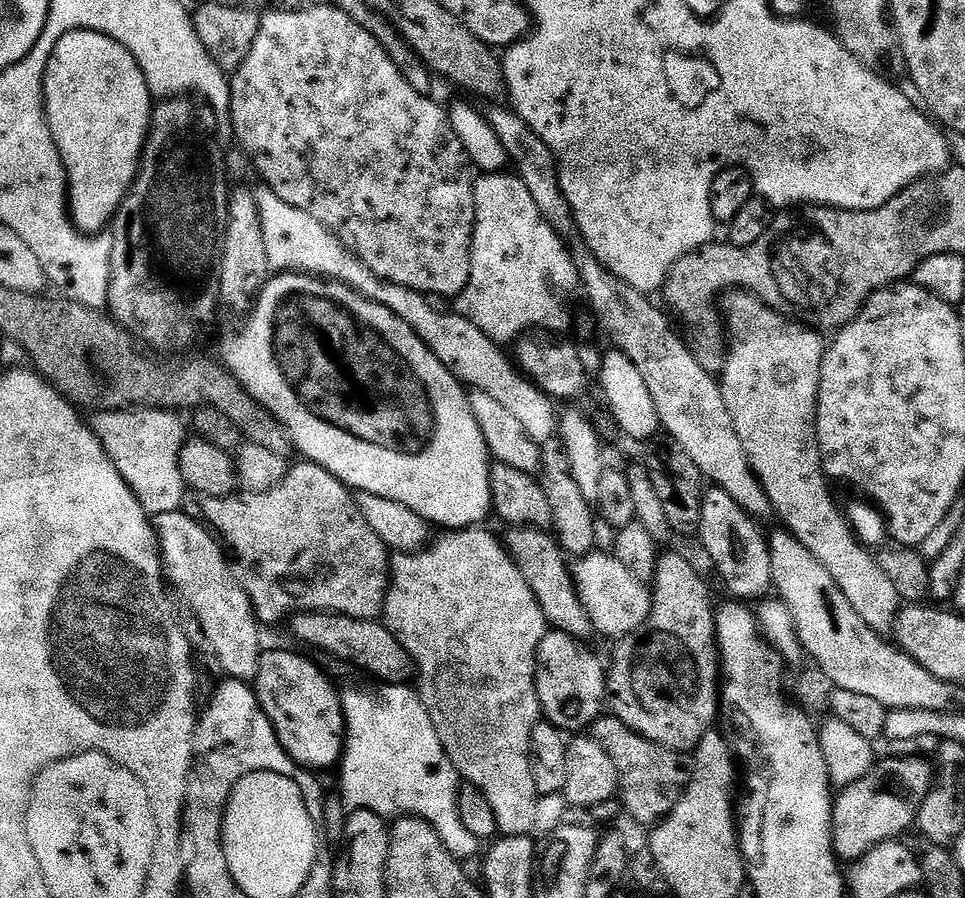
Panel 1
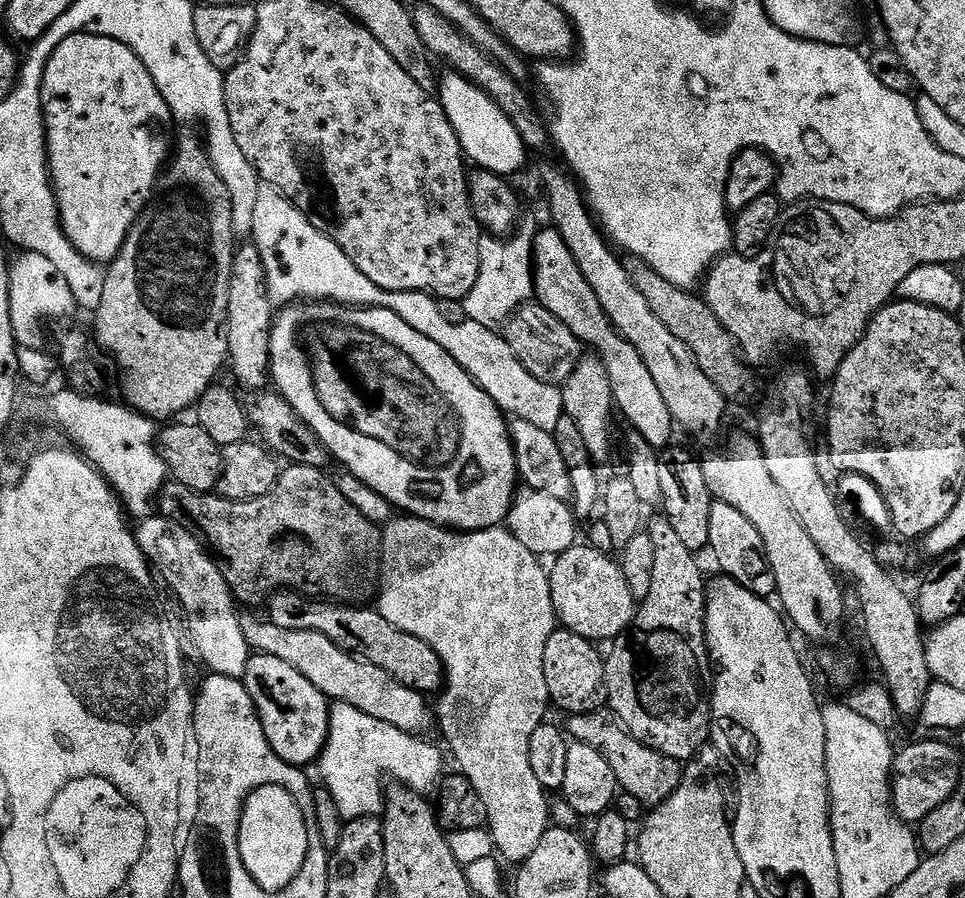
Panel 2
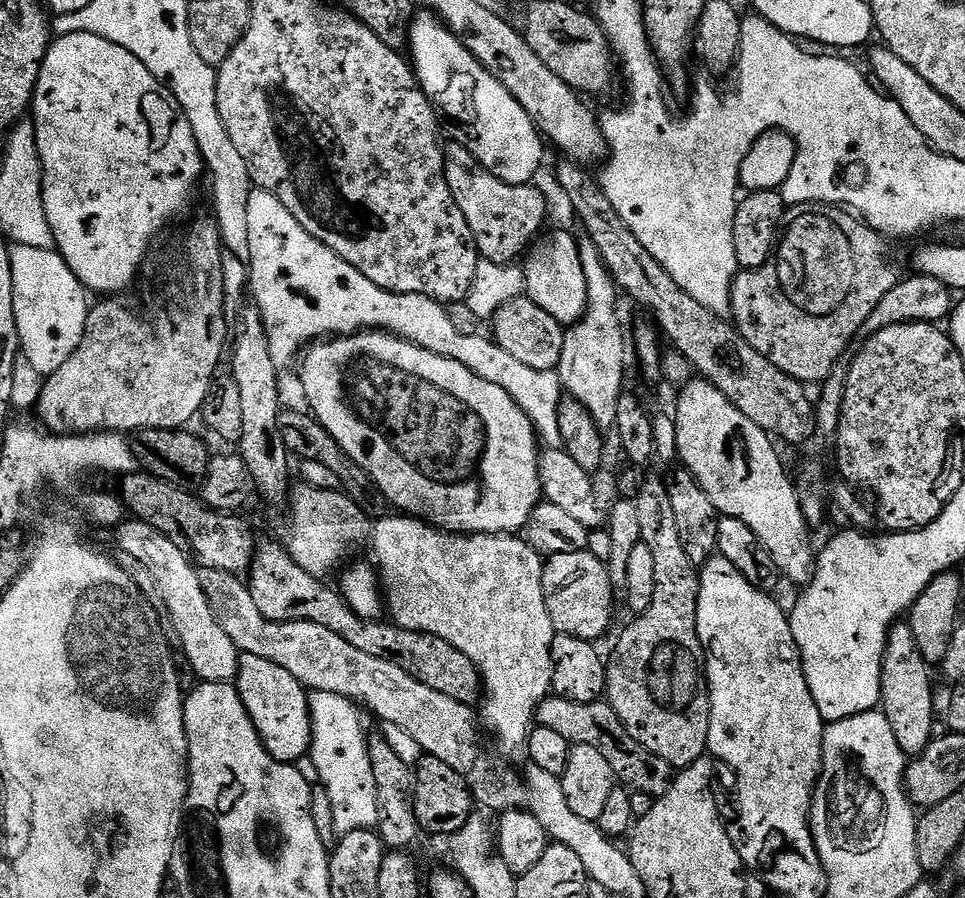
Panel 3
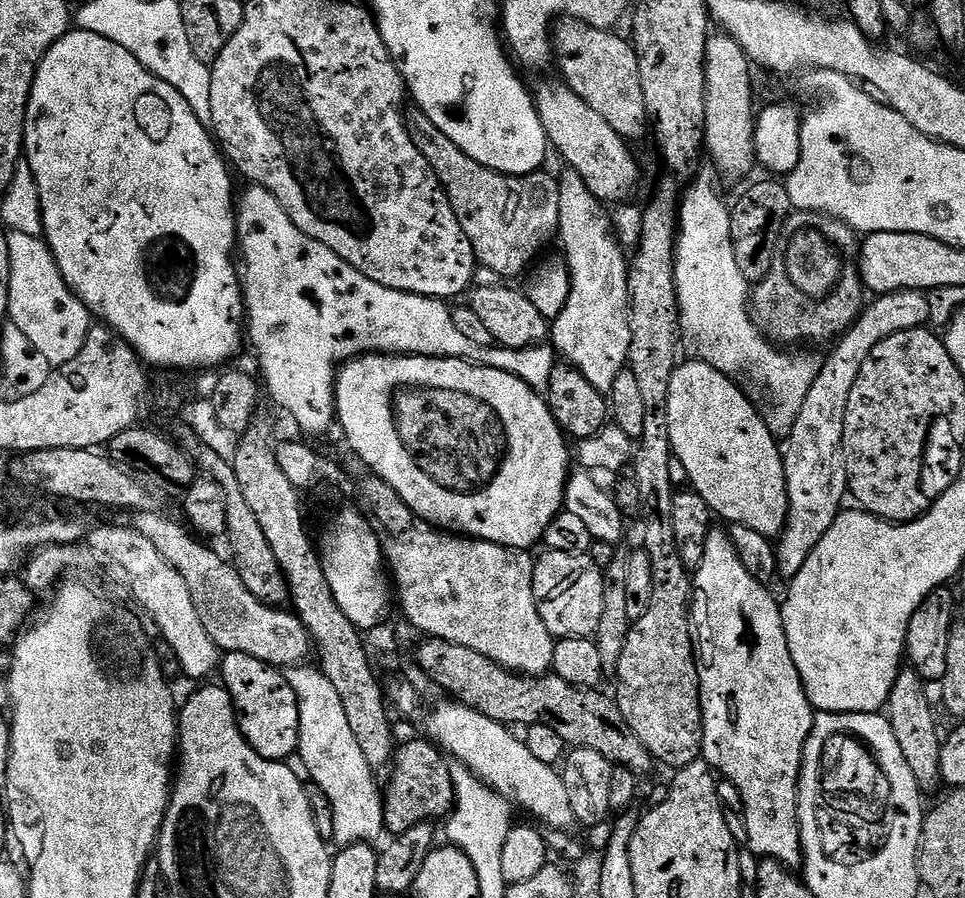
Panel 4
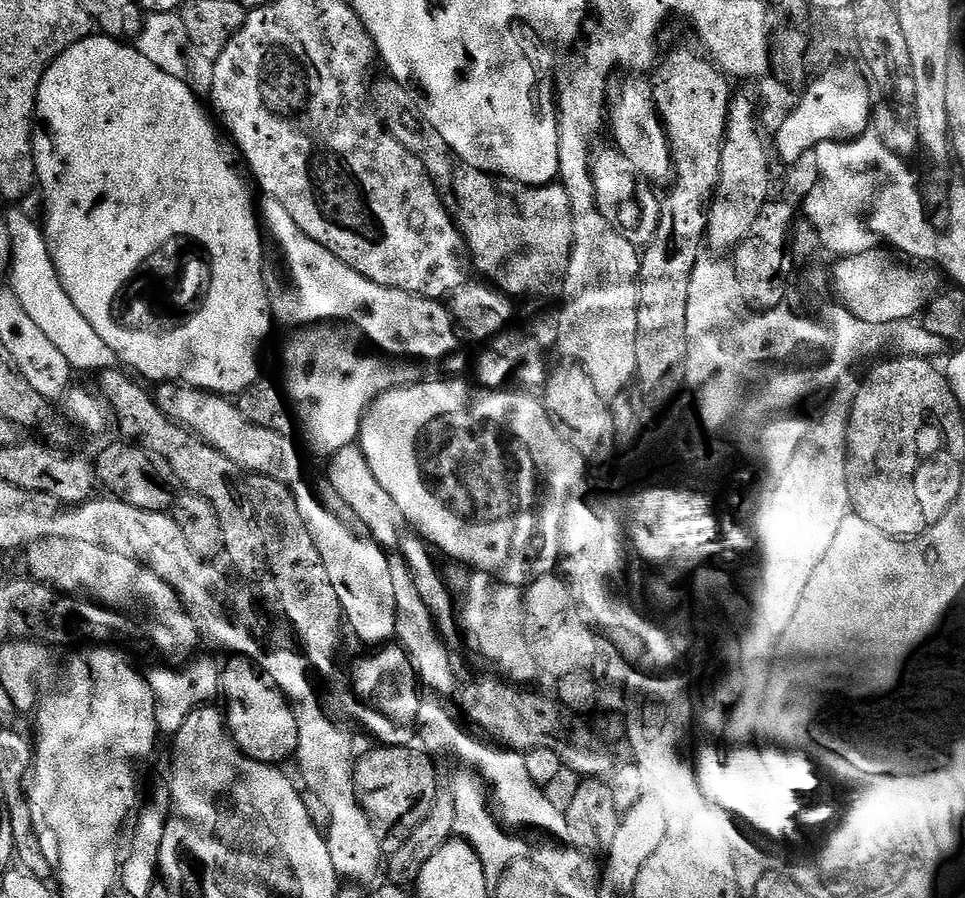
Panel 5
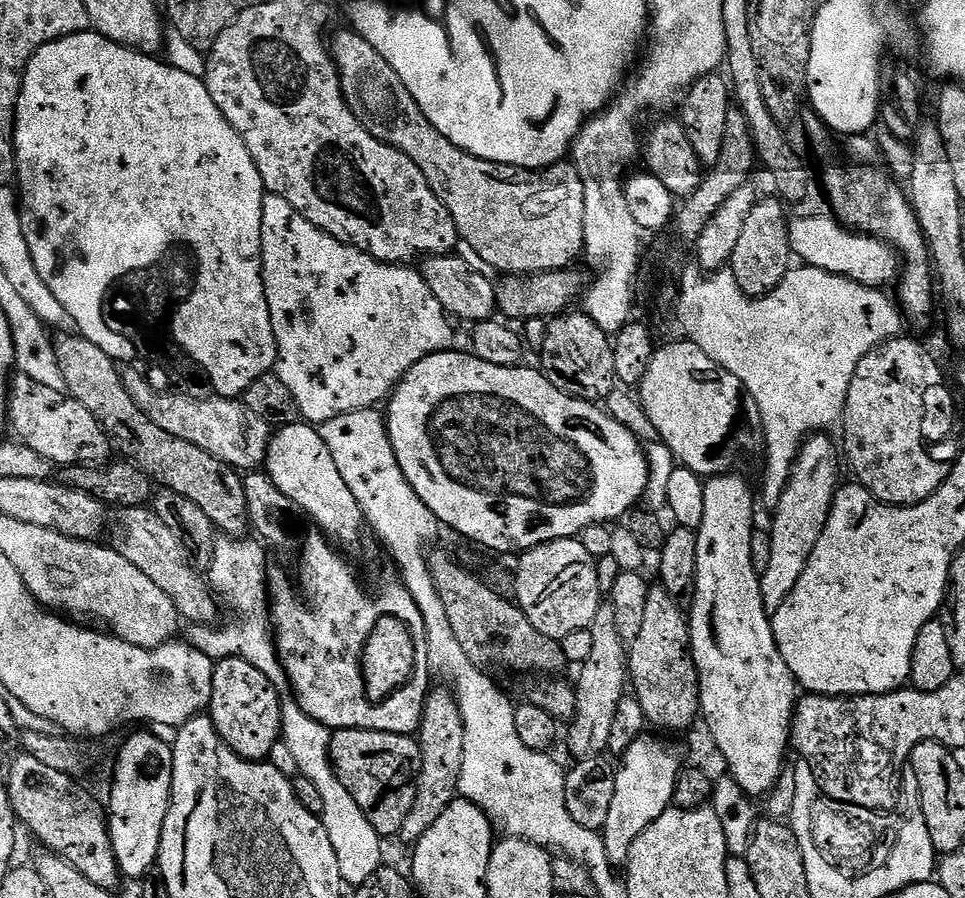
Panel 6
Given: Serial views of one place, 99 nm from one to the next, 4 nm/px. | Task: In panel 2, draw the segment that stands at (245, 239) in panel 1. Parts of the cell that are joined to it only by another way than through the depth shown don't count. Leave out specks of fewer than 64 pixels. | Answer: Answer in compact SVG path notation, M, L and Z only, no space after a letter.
M244 242L232 259L230 290L228 291L228 322L224 329L228 335L228 364L230 372L247 390L260 390L269 383L270 332L274 323L274 305L268 296L266 270L256 245Z

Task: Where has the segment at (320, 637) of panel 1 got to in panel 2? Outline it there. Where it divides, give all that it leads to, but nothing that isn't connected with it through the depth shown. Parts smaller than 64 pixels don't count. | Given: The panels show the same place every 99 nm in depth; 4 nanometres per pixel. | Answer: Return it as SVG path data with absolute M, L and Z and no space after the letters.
M281 590L273 592L268 597L266 619L269 624L282 626L282 630L312 630L318 634L324 634L326 638L330 638L330 642L334 642L334 646L346 650L351 656L358 656L361 660L386 670L386 674L390 674L398 682L402 682L402 686L412 688L421 694L439 693L443 689L445 681L442 658L438 658L438 654L434 654L434 650L430 650L430 646L426 646L426 642L390 626L390 622L386 622L386 618L382 618L382 614L375 607L368 607L372 606L349 606L343 602L325 602L320 598L309 598L303 592Z

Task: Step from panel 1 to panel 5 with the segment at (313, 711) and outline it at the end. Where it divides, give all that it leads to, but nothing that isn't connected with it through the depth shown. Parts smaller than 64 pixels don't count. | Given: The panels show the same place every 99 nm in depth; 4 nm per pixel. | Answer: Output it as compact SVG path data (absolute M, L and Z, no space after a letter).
M236 654L231 657L229 664L222 668L222 711L226 717L226 727L232 741L240 747L240 751L252 760L263 764L276 764L287 758L295 757L298 746L298 722L294 718L294 710L284 697L284 692L278 690L275 682L269 678L267 672L259 663L256 664L244 654Z

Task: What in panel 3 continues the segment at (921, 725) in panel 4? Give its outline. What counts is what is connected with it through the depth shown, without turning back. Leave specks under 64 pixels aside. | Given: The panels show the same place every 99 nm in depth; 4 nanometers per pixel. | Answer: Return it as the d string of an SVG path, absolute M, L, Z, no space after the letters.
M907 622L893 624L888 633L888 649L882 664L879 707L908 758L921 756L928 743L934 739L932 727L936 724L938 713L932 688L932 672L926 658L922 658L922 650L918 650L918 642L914 642L914 630L910 630Z

